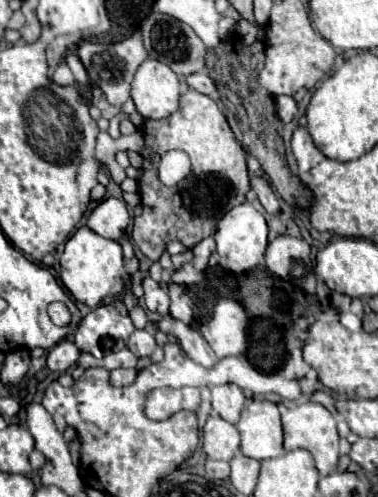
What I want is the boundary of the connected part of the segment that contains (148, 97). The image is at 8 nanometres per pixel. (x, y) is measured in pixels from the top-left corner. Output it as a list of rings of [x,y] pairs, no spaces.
[[[145,60],[131,84],[131,98],[143,118],[167,118],[179,108],[179,78],[167,64]]]

